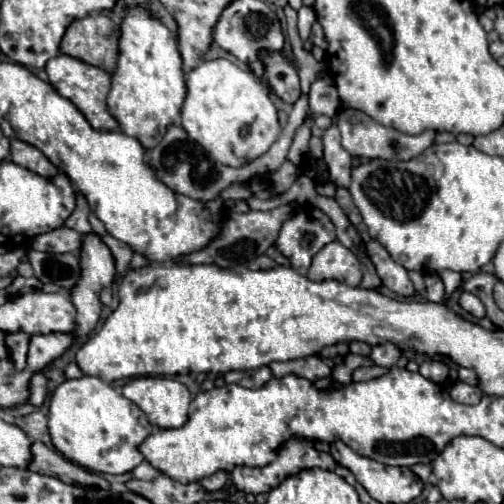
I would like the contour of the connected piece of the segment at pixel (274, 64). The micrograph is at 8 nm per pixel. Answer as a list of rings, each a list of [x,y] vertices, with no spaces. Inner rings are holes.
[[[260,54],[266,66],[266,82],[284,104],[294,104],[300,98],[300,78],[292,64],[282,54]]]

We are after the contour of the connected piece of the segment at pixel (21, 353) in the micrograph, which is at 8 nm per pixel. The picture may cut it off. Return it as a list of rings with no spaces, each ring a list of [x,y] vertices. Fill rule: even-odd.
[[[8,332],[4,334],[4,342],[6,342],[6,348],[10,352],[10,358],[14,362],[14,368],[20,372],[26,368],[26,356],[28,356],[28,344],[30,344],[30,338],[32,334],[28,332]]]

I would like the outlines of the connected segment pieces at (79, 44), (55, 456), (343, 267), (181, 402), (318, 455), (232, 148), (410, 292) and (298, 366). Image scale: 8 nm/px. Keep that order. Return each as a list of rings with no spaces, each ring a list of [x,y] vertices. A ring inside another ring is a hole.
[[[104,14],[74,20],[62,38],[60,52],[86,64],[114,72],[118,56],[118,26]]]
[[[42,442],[32,444],[32,454],[34,454],[34,460],[28,470],[34,470],[34,472],[46,474],[46,476],[54,476],[54,478],[62,478],[62,482],[70,482],[70,484],[98,486],[102,490],[110,490],[110,484],[102,476],[70,462],[58,450],[52,450]]]
[[[338,240],[326,244],[316,256],[308,270],[310,280],[338,280],[350,286],[360,286],[362,270],[356,254],[342,246]]]
[[[164,376],[134,378],[122,394],[136,402],[154,426],[180,428],[188,422],[188,406],[192,396],[184,384]]]
[[[288,440],[280,450],[278,450],[278,456],[272,464],[264,466],[264,468],[248,468],[248,466],[236,466],[232,470],[232,480],[234,480],[234,486],[246,494],[262,494],[262,492],[270,492],[272,488],[276,488],[278,484],[282,484],[288,476],[294,476],[306,468],[322,468],[322,470],[334,470],[336,468],[336,462],[330,454],[326,452],[318,452],[314,446],[310,446],[308,442],[302,442],[302,440]]]
[[[226,58],[200,62],[188,74],[186,90],[188,90],[186,100],[182,106],[182,128],[190,134],[190,138],[194,138],[200,146],[204,146],[206,152],[210,154],[210,158],[214,158],[216,162],[222,162],[232,168],[246,166],[248,162],[266,154],[268,148],[278,140],[278,136],[282,132],[278,114],[276,114],[276,106],[272,104],[268,90],[262,86],[262,82],[254,74],[250,74],[250,70],[236,66]]]
[[[370,240],[366,244],[366,250],[368,250],[368,256],[372,260],[372,264],[376,266],[376,272],[378,276],[382,278],[384,286],[390,288],[394,294],[398,296],[406,296],[406,298],[412,298],[414,296],[414,284],[410,280],[408,274],[406,274],[406,268],[398,262],[392,260],[392,256],[388,254],[388,250],[380,244],[380,242],[374,242]]]
[[[318,356],[288,360],[288,362],[272,362],[270,370],[272,370],[272,374],[276,378],[282,378],[286,374],[298,374],[298,376],[304,376],[304,378],[308,378],[312,382],[330,376],[330,368]]]

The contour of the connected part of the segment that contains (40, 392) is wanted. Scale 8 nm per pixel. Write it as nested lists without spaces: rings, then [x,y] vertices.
[[[38,372],[38,374],[34,374],[30,378],[30,384],[28,384],[28,390],[30,390],[28,404],[42,406],[44,398],[46,398],[46,384],[48,384],[48,380],[46,380],[46,376],[42,372]]]

